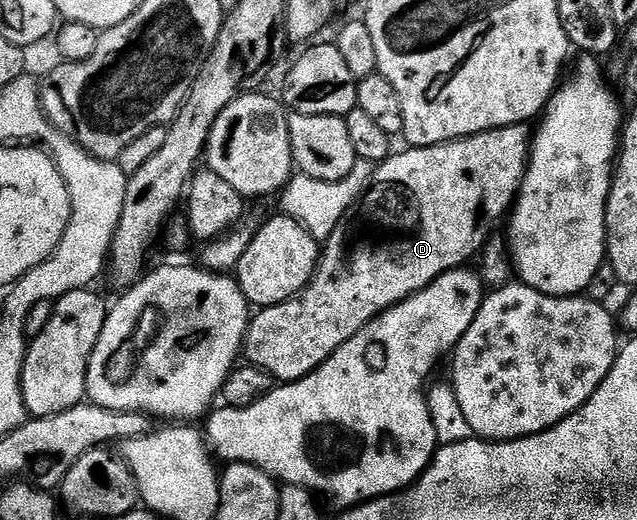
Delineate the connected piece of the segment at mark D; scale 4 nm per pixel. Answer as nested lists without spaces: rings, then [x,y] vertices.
[[[515,124],[505,128],[495,128],[479,132],[473,136],[465,136],[463,140],[451,140],[448,144],[435,144],[425,148],[405,147],[405,152],[397,151],[395,154],[383,160],[382,163],[373,171],[372,182],[368,185],[368,191],[360,197],[355,208],[349,215],[334,226],[334,234],[323,241],[320,259],[316,261],[316,272],[312,275],[312,280],[296,296],[291,296],[286,302],[275,304],[269,308],[259,309],[251,317],[248,325],[248,333],[244,335],[244,346],[242,356],[249,365],[260,368],[268,373],[273,381],[291,382],[301,380],[303,376],[310,375],[318,365],[326,362],[334,354],[334,350],[341,348],[362,326],[366,326],[376,316],[381,316],[388,308],[393,308],[406,298],[410,298],[415,292],[421,292],[430,282],[434,282],[442,274],[453,272],[456,268],[467,265],[468,259],[472,255],[483,253],[490,237],[493,235],[492,227],[496,223],[503,221],[509,215],[514,201],[520,190],[520,183],[524,181],[524,172],[528,169],[528,153],[532,147],[534,132],[528,124]]]

